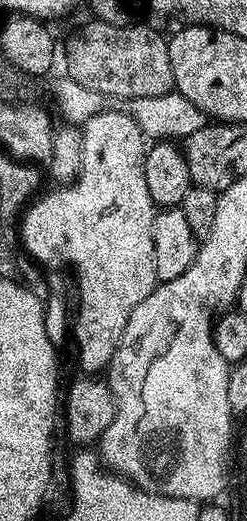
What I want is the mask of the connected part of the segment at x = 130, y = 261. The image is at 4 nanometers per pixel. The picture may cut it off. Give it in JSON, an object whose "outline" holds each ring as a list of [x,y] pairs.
{"outline":[[[104,110],[98,112],[97,115],[89,117],[82,124],[83,145],[81,146],[79,175],[66,186],[56,187],[59,188],[56,192],[51,192],[48,196],[40,195],[21,216],[22,247],[31,256],[32,254],[35,255],[43,264],[49,263],[50,260],[60,260],[61,263],[68,264],[75,271],[76,278],[79,279],[79,313],[76,316],[74,313],[73,316],[73,340],[75,336],[75,344],[79,347],[79,364],[83,367],[82,371],[87,374],[102,373],[102,368],[104,371],[110,365],[113,354],[121,342],[121,334],[125,334],[125,326],[129,322],[129,314],[133,314],[133,310],[142,300],[149,298],[149,294],[155,289],[157,283],[157,266],[153,266],[153,222],[155,221],[157,205],[153,202],[153,198],[149,198],[149,190],[145,186],[145,158],[147,157],[145,137],[143,131],[137,126],[137,122],[133,122],[133,118],[127,111],[111,111]]]}

